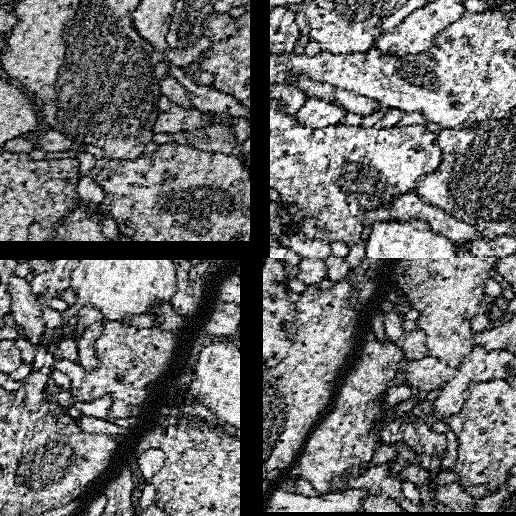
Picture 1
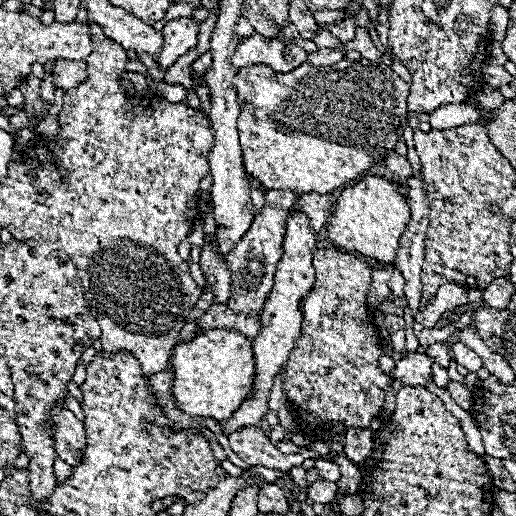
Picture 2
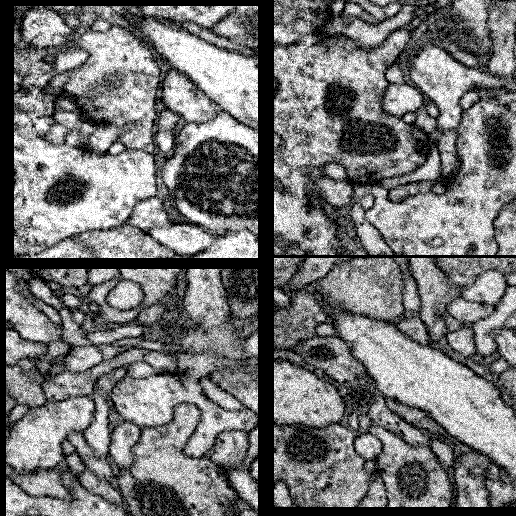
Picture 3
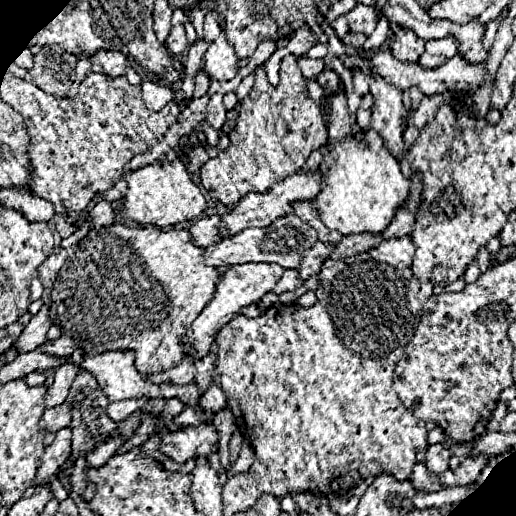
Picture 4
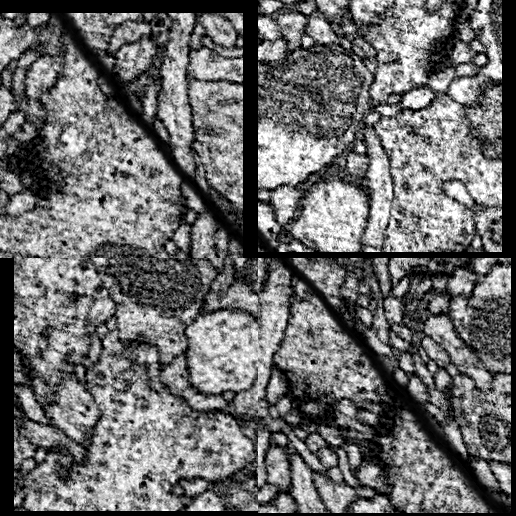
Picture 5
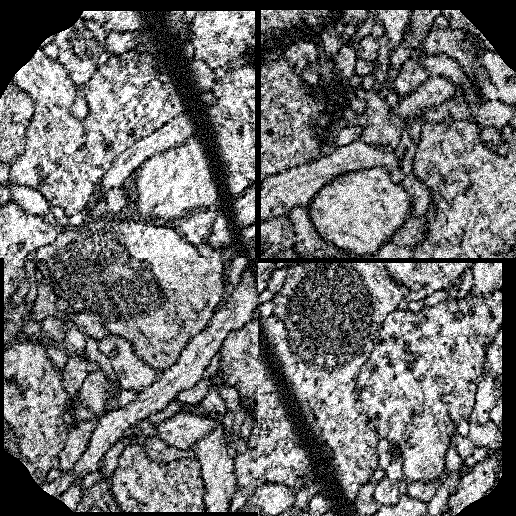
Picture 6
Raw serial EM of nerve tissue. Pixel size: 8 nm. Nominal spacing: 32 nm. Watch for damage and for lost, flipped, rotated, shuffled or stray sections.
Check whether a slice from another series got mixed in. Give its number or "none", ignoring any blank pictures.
3

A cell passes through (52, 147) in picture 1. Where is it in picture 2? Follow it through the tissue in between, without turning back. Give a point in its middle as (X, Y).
(396, 164)

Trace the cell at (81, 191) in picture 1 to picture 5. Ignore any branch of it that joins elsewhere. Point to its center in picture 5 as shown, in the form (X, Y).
(416, 99)

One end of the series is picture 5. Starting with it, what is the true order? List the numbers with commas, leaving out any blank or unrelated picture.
5, 6, 2, 4, 1

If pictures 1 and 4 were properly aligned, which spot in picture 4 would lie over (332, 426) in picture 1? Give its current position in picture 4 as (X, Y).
(272, 380)

